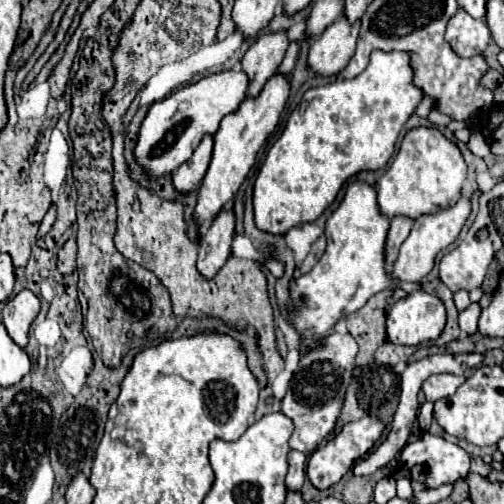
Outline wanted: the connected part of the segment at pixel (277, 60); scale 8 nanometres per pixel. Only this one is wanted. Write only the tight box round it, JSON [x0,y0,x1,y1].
[241,32,287,96]

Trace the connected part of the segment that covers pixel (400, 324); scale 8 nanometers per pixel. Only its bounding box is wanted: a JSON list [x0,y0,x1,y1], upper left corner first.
[387,290,445,346]

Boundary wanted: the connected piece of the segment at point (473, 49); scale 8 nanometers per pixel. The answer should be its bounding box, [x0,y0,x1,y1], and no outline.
[445,10,491,58]

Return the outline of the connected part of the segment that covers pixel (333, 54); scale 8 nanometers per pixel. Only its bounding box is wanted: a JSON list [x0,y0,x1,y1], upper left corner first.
[309,16,361,76]

